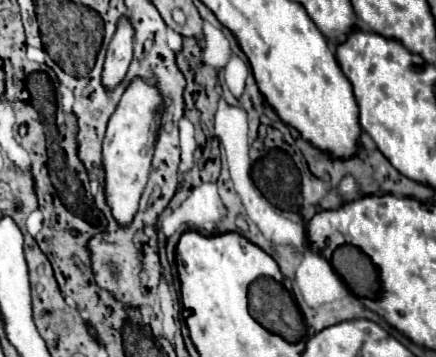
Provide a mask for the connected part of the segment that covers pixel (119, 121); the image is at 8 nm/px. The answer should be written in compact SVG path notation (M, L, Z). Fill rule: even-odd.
M134 79L124 91L118 109L108 121L108 131L104 137L104 195L112 211L112 217L120 227L128 227L138 211L140 195L146 187L150 175L150 163L156 143L156 131L160 127L160 111L164 103L154 87L148 87L142 79Z

